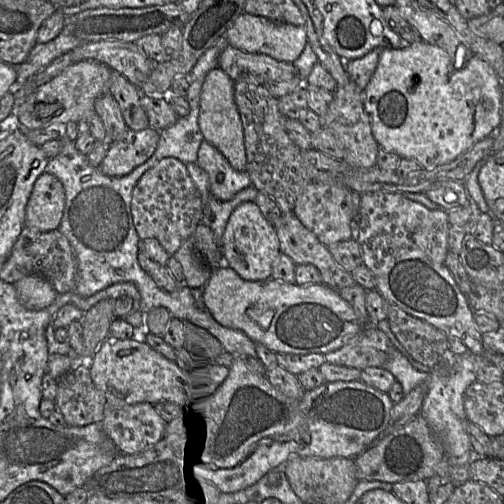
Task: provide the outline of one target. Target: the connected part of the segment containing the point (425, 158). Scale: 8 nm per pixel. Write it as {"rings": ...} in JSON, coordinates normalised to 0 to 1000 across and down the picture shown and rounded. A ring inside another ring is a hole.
{"rings":[[[835,79],[802,95],[756,103],[748,133],[720,181],[722,218],[754,294],[796,313],[823,317],[839,335],[861,335],[897,321],[948,280],[984,262],[994,240],[996,165],[978,135],[950,111],[935,109],[915,137],[905,137],[887,101]]]}

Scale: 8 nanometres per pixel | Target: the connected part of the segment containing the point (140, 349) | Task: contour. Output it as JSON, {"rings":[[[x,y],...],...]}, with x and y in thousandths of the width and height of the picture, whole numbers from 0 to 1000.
{"rings":[[[270,667],[252,675],[214,675],[200,681],[175,714],[181,752],[226,808],[266,804],[280,798],[310,802],[335,796],[357,810],[389,806],[438,770],[454,744],[456,728],[421,718],[403,738],[379,740],[355,728],[347,716],[329,712]]]}

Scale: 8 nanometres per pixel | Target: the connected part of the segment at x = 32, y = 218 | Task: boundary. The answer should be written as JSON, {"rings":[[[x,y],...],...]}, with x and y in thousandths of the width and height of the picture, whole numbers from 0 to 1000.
{"rings":[[[87,339],[67,363],[54,401],[50,450],[77,460],[113,456],[127,409],[129,379],[123,363]]]}

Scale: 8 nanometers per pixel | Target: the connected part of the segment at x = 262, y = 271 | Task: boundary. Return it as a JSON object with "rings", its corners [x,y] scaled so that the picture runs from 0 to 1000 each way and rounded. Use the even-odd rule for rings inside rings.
{"rings":[[[500,399],[474,405],[458,423],[438,472],[444,522],[484,556],[530,556],[540,552],[540,532],[556,502],[546,450],[524,433],[512,407]]]}

